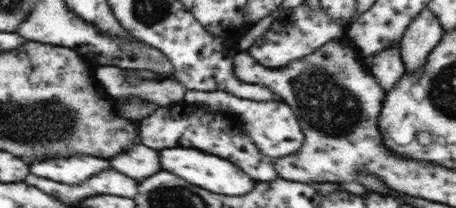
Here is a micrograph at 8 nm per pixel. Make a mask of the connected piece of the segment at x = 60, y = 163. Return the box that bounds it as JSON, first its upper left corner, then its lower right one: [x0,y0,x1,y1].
[32,156,110,184]

